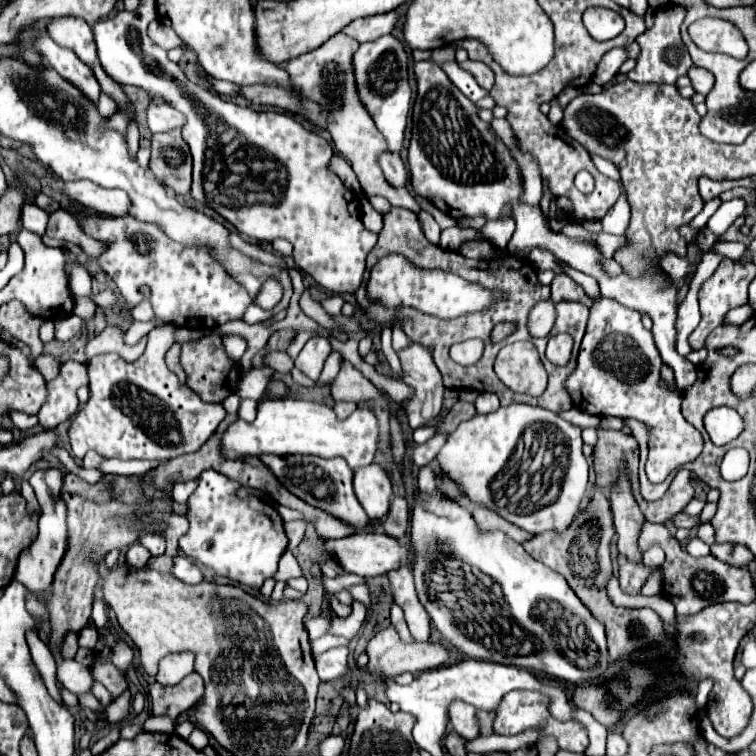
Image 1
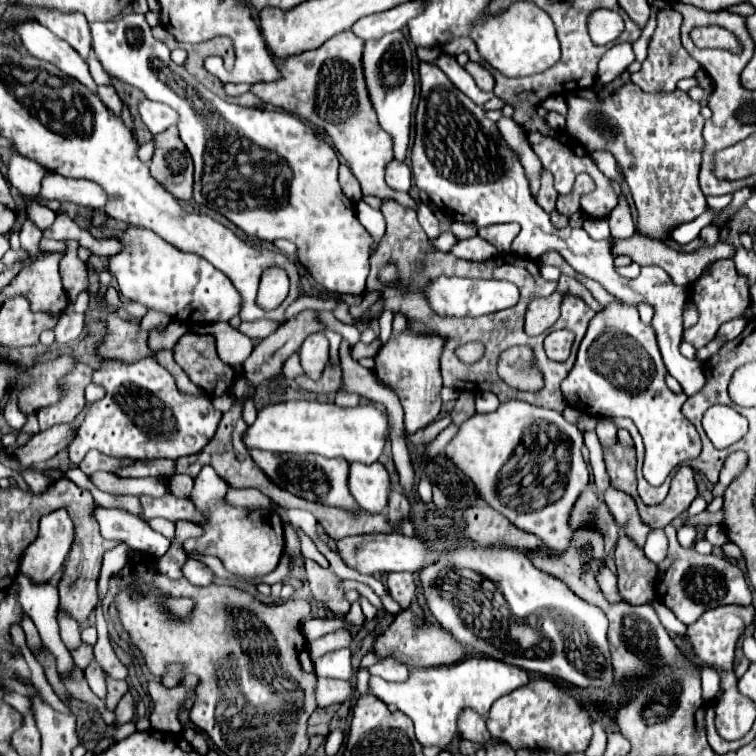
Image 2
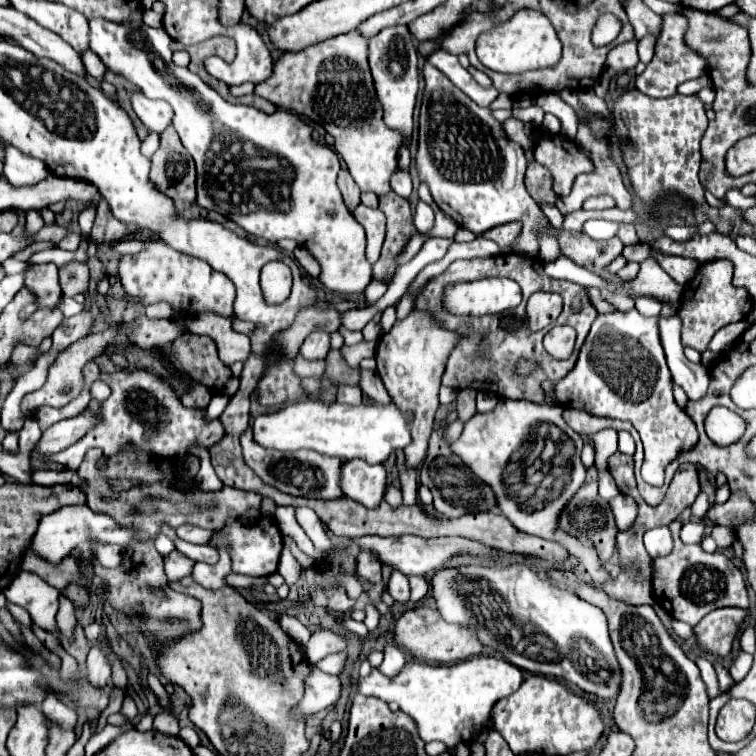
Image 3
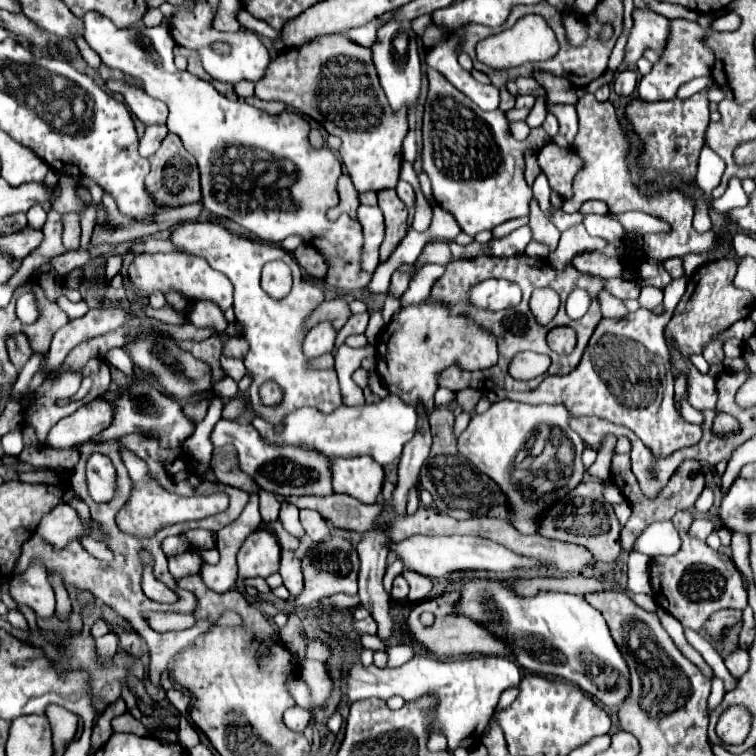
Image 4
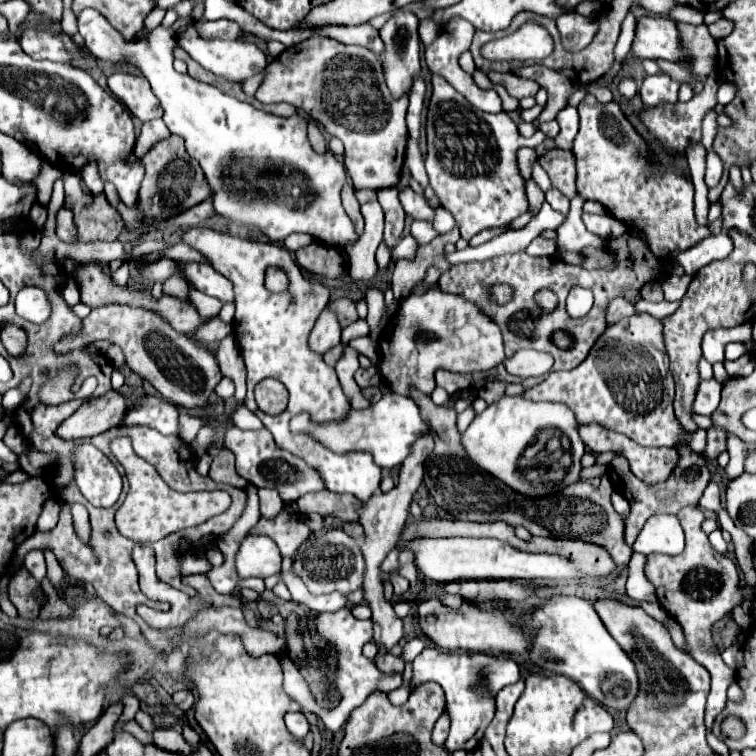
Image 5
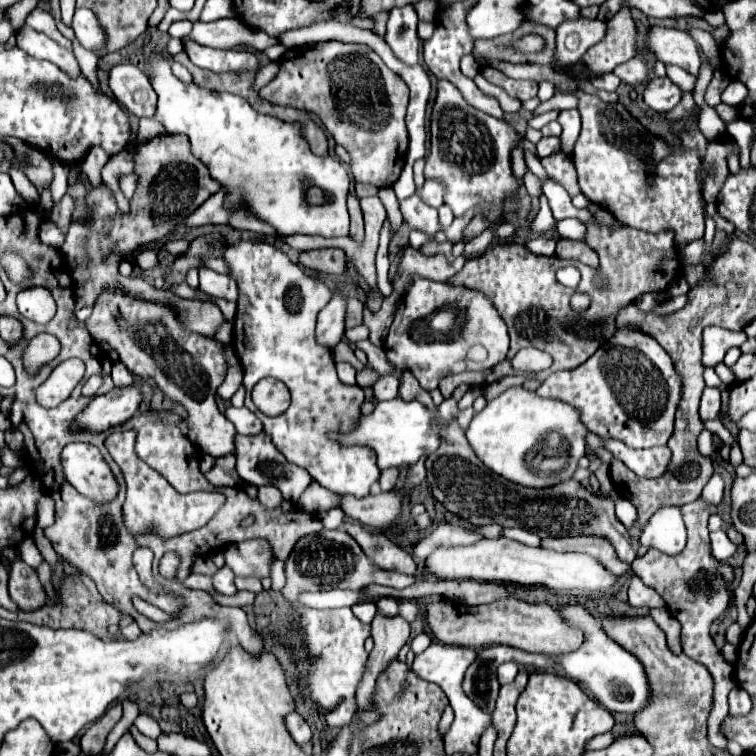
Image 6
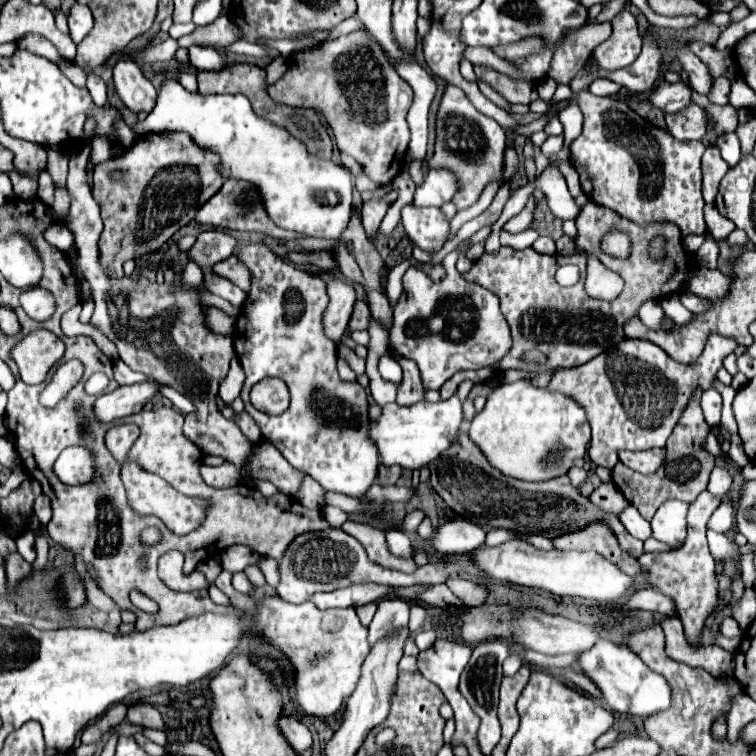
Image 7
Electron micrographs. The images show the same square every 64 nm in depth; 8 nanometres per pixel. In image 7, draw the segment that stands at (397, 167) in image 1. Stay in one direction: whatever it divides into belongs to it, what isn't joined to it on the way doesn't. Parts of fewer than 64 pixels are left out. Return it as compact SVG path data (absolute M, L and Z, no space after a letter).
M402 208L402 224L410 242L428 254L436 254L450 240L450 222L440 208Z

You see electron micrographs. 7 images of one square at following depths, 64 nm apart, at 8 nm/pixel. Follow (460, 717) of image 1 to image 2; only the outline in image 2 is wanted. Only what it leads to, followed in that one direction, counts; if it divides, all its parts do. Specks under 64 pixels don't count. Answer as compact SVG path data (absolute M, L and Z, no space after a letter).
M464 710L458 720L460 738L466 738L470 742L486 742L490 740L490 732L486 728L486 722L482 716L478 716L472 710Z

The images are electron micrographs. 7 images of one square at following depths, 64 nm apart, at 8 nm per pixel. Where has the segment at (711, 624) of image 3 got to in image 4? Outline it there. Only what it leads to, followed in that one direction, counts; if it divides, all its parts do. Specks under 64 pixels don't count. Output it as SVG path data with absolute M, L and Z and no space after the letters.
M720 610L712 614L712 618L706 622L706 630L712 638L720 638L724 628L734 626L740 620L742 620L742 610Z

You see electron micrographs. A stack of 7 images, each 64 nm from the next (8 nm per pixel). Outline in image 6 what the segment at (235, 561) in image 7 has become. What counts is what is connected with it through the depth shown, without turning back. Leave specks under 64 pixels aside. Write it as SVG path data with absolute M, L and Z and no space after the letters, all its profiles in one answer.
M246 540L228 546L224 550L224 560L236 576L264 578L270 572L272 552L264 540Z

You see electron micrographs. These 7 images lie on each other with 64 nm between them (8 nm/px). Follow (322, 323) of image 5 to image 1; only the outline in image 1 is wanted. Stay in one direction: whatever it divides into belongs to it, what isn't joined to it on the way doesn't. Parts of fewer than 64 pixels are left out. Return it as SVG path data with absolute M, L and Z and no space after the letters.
M318 336L310 338L306 342L306 346L302 348L302 352L298 354L298 358L296 358L296 368L302 370L308 378L318 380L330 350L332 350L332 346L326 338L318 338Z

